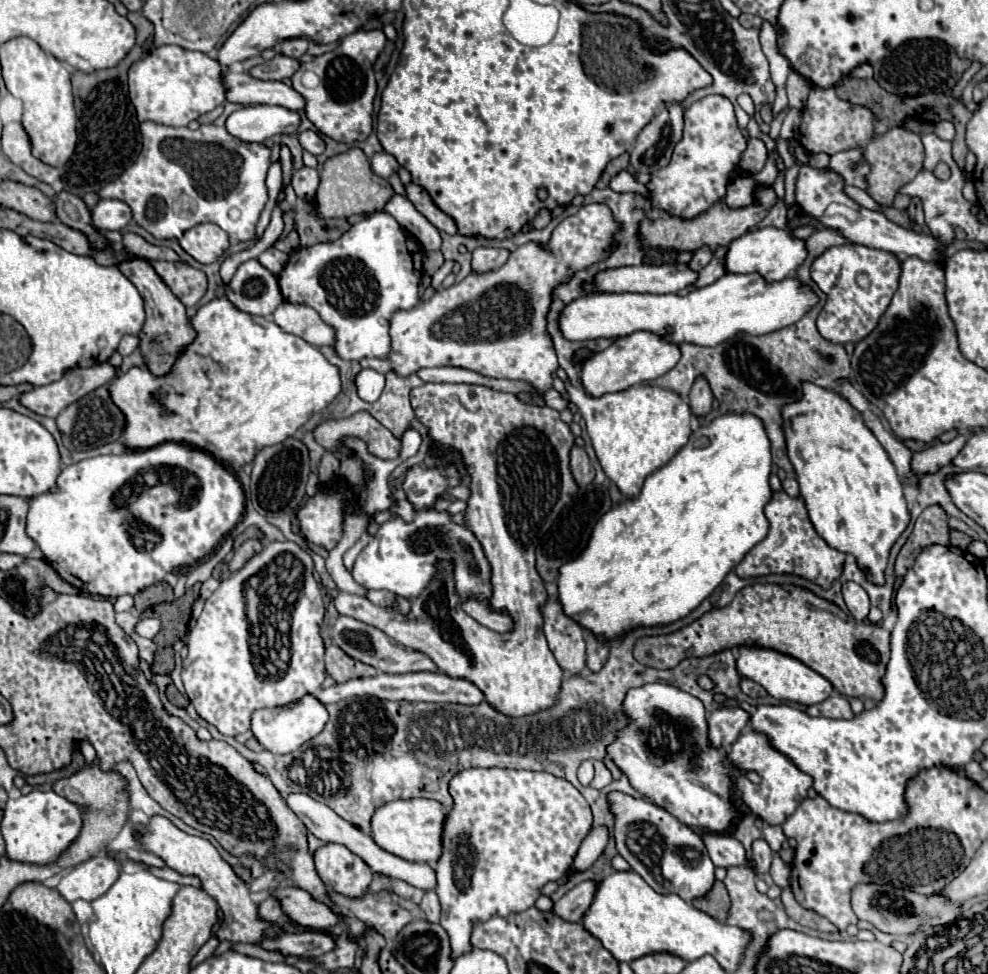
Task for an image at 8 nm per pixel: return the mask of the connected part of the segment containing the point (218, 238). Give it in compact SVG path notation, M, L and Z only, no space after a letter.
M206 222L184 232L180 246L200 264L216 262L228 250L228 234L220 226Z

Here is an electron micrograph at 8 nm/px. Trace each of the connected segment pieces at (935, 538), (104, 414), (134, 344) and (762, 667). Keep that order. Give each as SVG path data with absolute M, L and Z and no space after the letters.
M930 506L926 508L916 524L914 530L908 538L908 542L904 544L904 548L900 550L898 558L896 558L896 574L904 576L906 570L914 564L916 556L926 548L926 546L934 546L934 544L950 544L948 538L948 518L946 512L940 506Z
M102 386L90 394L86 394L84 398L80 398L78 402L70 404L58 418L58 430L62 434L62 444L70 450L92 450L98 448L102 444L110 444L116 440L122 440L122 432L126 428L126 418L122 416L120 408L110 400L110 392L108 386Z
M124 336L124 338L120 340L118 352L120 352L122 356L128 356L128 354L132 354L136 348L138 348L138 338L136 338L136 336Z
M756 646L740 648L738 672L742 676L758 682L760 686L764 686L766 692L770 696L774 696L776 700L788 700L788 702L798 702L798 704L810 706L810 704L820 704L828 696L834 694L834 686L830 684L830 680L826 680L824 676L820 676L816 670L808 668L800 660L796 660L792 656L784 656L774 650L764 650L764 648L756 648Z

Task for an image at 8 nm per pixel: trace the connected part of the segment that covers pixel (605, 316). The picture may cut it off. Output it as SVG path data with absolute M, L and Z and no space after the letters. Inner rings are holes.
M758 272L754 274L724 274L720 280L716 280L710 286L696 288L688 292L686 296L680 294L594 294L586 298L578 298L572 304L568 304L560 316L560 328L568 340L594 340L594 338L614 338L614 336L628 336L638 330L654 332L660 336L666 336L668 340L676 344L692 342L700 346L718 346L722 340L728 340L730 336L738 332L746 334L770 334L776 330L782 330L794 322L798 322L812 306L818 304L818 294L802 284L798 278L788 276L786 280L778 282L766 282ZM666 328L672 328L672 334L668 336Z

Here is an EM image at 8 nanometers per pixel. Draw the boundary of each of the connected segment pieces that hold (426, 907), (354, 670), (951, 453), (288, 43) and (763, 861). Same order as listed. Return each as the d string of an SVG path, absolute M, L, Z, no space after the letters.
M428 890L424 894L420 906L422 906L422 910L424 910L424 914L428 916L430 922L438 922L440 920L440 902L438 902L438 896L436 896L434 890Z
M338 646L326 648L326 670L338 684L352 680L352 678L364 678L364 676L376 676L378 674L376 668L350 658Z
M960 434L958 438L954 438L948 444L938 444L932 446L928 450L922 450L918 454L912 456L912 470L916 474L926 474L926 472L936 472L938 468L942 468L944 464L948 464L950 460L954 460L954 456L962 450L962 446L966 444L970 434Z
M294 38L294 40L284 40L282 44L280 44L280 52L282 54L286 54L286 56L290 56L290 58L302 58L304 54L306 54L306 50L308 50L308 40L304 40L304 38Z
M754 840L752 842L752 860L756 862L758 874L766 874L770 870L770 862L772 862L772 850L766 844L766 840Z

